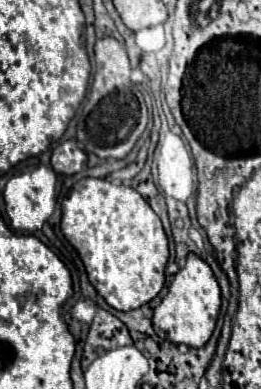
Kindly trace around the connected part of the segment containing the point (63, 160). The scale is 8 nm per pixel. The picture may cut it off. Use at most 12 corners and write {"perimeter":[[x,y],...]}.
{"perimeter":[[63,140],[51,154],[57,174],[73,176],[87,166],[77,140]]}

